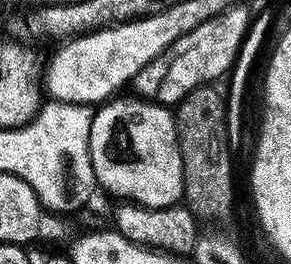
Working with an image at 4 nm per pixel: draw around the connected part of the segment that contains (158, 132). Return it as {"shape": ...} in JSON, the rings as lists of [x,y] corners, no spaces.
{"shape":[[[117,95],[101,104],[90,123],[90,159],[96,184],[120,201],[165,209],[181,204],[184,168],[173,110],[135,95]]]}

